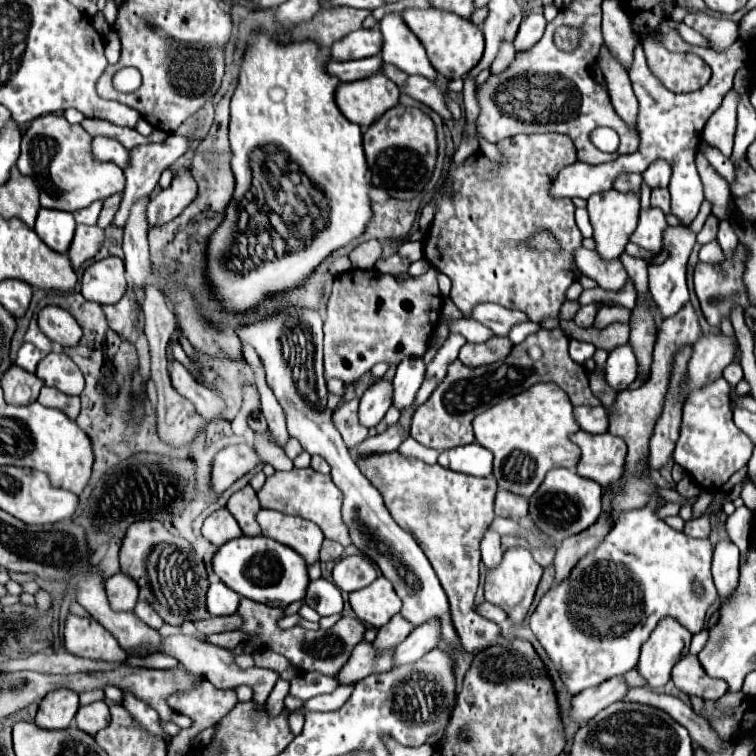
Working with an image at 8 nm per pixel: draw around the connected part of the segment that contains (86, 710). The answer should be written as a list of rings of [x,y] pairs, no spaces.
[[[104,701],[80,707],[76,713],[76,727],[80,731],[86,731],[88,735],[96,735],[100,729],[108,727],[108,723],[110,723],[110,709]]]

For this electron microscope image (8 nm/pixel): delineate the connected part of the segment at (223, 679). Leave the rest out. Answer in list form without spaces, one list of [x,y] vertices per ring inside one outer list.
[[[172,635],[172,637],[166,637],[164,639],[164,645],[162,645],[162,653],[168,653],[172,657],[176,657],[178,661],[182,661],[182,665],[188,669],[188,671],[194,671],[198,675],[202,675],[204,679],[208,679],[212,685],[220,687],[220,689],[234,689],[236,685],[250,685],[254,689],[254,701],[258,705],[266,703],[274,683],[280,679],[280,675],[272,669],[260,669],[260,667],[252,667],[252,669],[240,669],[236,663],[234,663],[234,655],[222,647],[216,647],[216,645],[210,645],[210,643],[204,643],[200,639],[194,639],[190,635]]]

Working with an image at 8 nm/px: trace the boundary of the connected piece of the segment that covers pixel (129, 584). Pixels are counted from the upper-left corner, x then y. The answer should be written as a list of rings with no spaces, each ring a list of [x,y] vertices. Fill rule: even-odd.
[[[116,573],[104,583],[110,607],[114,611],[132,611],[138,601],[138,585],[126,573]]]

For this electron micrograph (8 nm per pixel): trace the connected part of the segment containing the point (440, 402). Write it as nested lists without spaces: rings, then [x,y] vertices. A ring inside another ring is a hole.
[[[556,327],[552,331],[540,329],[538,333],[534,333],[526,341],[522,341],[520,345],[514,345],[510,357],[506,357],[504,361],[476,367],[476,369],[462,365],[458,359],[452,361],[448,365],[444,381],[434,389],[430,399],[424,405],[416,407],[416,411],[412,415],[410,435],[418,443],[438,449],[438,451],[452,449],[458,445],[468,445],[474,441],[472,419],[476,415],[480,415],[488,407],[492,407],[512,395],[518,395],[524,389],[536,385],[536,383],[542,383],[542,381],[552,381],[552,383],[560,385],[560,389],[566,391],[566,395],[574,407],[598,405],[598,397],[594,397],[594,393],[590,391],[586,369],[582,365],[574,363],[568,355],[568,341],[570,341],[568,335],[560,327]],[[532,345],[542,349],[540,359],[532,359],[528,355],[528,349]]]

